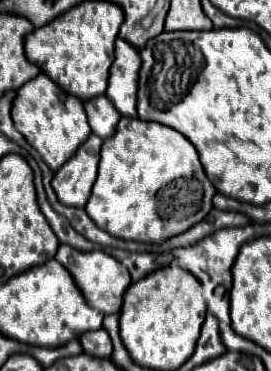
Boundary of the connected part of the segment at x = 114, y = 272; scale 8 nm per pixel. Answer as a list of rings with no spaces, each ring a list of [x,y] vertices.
[[[61,244],[57,254],[55,254],[55,260],[59,264],[65,266],[65,270],[73,276],[75,284],[79,286],[83,298],[87,300],[87,304],[95,310],[99,310],[101,314],[117,314],[121,310],[121,304],[123,304],[123,294],[125,290],[129,288],[131,284],[131,276],[127,272],[127,268],[113,260],[109,254],[101,252],[101,250],[93,250],[93,252],[77,252],[75,248],[69,248],[67,244]]]

